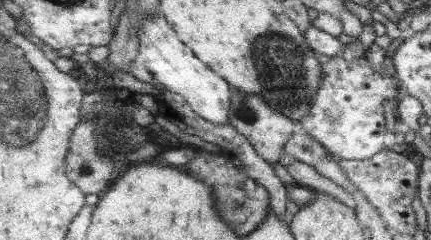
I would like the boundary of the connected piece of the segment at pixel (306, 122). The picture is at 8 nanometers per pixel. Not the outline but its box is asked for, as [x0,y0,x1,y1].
[297,56,402,160]

